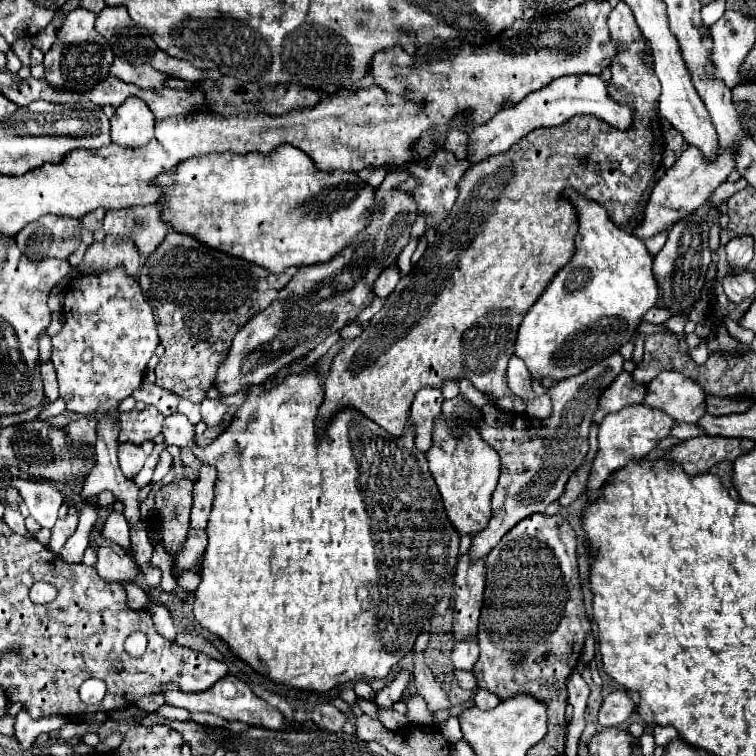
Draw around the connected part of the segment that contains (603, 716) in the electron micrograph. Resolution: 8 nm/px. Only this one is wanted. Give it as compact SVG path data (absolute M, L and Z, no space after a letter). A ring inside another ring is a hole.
M616 691L610 693L598 711L598 723L602 727L618 727L628 721L628 717L634 711L632 699L626 695L626 691Z

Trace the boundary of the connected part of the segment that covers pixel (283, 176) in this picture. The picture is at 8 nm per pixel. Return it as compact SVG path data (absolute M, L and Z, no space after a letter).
M280 145L268 155L264 155L264 153L246 153L246 155L234 155L234 153L220 153L218 155L218 153L214 153L214 155L204 155L204 157L190 157L184 163L180 163L178 169L162 173L156 179L156 183L162 185L166 191L162 217L164 217L164 221L172 223L176 231L190 233L198 241L204 241L212 249L220 249L220 251L226 251L228 255L234 255L234 257L246 259L250 263L262 265L264 269L272 269L272 273L282 273L288 267L314 265L314 263L324 263L324 261L332 259L336 253L340 253L340 249L344 249L344 245L348 245L348 241L352 241L352 237L356 237L356 233L360 233L360 229L364 229L364 225L368 225L368 213L372 213L372 209L376 209L376 201L374 201L376 187L364 183L358 177L358 173L316 169L316 163L302 149L296 149L292 145Z

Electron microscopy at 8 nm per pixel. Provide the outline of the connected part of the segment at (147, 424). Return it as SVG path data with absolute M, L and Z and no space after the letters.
M152 405L138 411L132 409L120 415L120 437L118 443L144 443L154 439L162 431L164 415L158 413Z

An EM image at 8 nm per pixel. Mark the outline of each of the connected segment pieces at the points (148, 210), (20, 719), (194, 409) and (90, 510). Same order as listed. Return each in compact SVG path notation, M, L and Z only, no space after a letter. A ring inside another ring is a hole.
M160 203L136 205L128 209L106 211L104 233L132 233L132 241L140 255L156 251L160 241L168 235L168 225L160 221Z
M28 711L20 713L16 717L16 739L20 741L20 749L26 751L40 733L56 731L64 723L68 723L66 717L40 717L40 719L32 719Z
M181 399L177 411L186 415L193 425L201 421L200 404L193 403L187 399Z
M88 497L86 501L86 507L82 509L82 513L80 513L80 523L78 523L78 529L82 529L82 531L90 531L92 527L94 527L94 523L96 523L96 497Z

